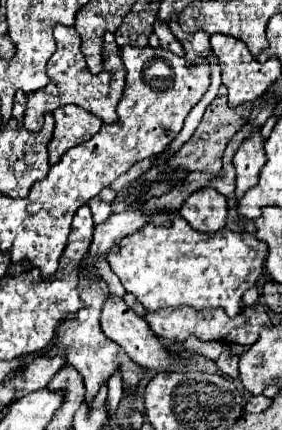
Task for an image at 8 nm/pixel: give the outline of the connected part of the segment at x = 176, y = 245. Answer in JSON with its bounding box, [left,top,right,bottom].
[108,215,266,315]

